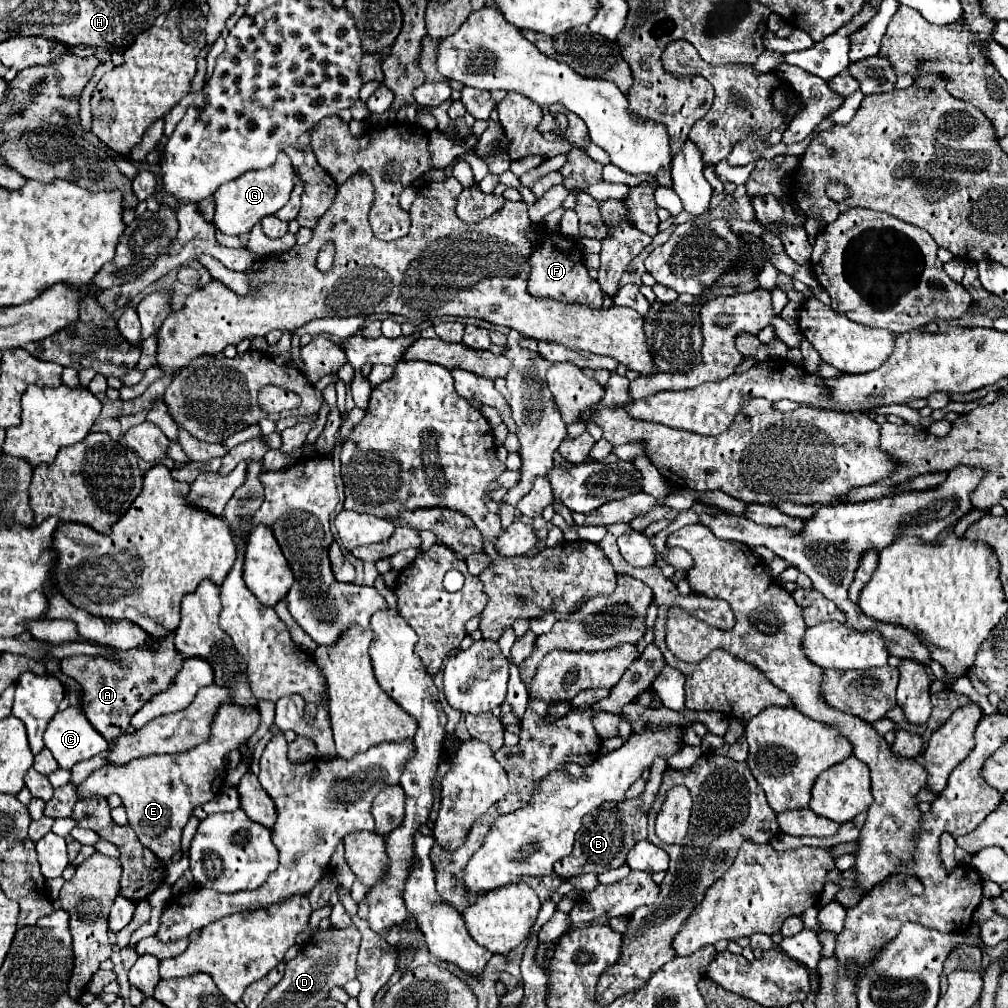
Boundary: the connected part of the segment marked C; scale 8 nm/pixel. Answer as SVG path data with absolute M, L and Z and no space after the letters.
M68 707L52 717L44 733L44 745L52 751L60 769L72 769L76 763L110 747L106 739L90 727L90 721L82 715L80 707Z

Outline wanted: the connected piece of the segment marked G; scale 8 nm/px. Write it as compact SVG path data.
M280 153L270 167L260 169L260 171L248 171L240 175L238 179L220 185L214 191L216 211L214 211L212 223L216 225L218 231L226 235L248 233L256 221L260 221L266 215L274 215L280 207L288 203L290 193L294 189L294 181L296 181L296 175L294 175L292 163L284 153Z

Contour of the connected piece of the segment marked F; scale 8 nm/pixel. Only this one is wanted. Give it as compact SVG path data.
M540 223L542 241L538 251L530 257L530 277L528 277L528 293L532 297L554 299L562 303L578 303L588 305L592 309L602 307L602 291L594 279L590 279L586 267L582 265L582 253L576 241L564 237L560 231L552 231L546 223Z

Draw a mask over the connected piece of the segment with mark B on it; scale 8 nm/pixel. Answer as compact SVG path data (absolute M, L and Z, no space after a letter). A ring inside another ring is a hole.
M664 759L660 763L652 765L652 773L647 769L642 774L646 783L646 791L636 799L626 799L622 803L606 803L606 807L598 807L598 811L592 811L584 817L582 827L578 831L578 839L574 843L572 853L566 859L560 859L554 863L554 873L560 877L568 875L582 875L582 873L604 873L608 869L616 869L626 863L628 851L642 839L646 839L646 815L656 799L660 779L664 773Z

